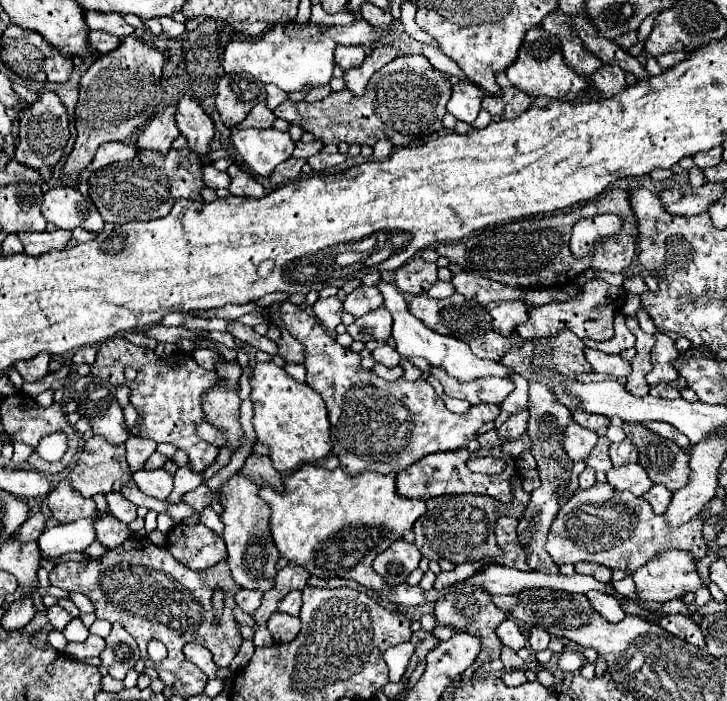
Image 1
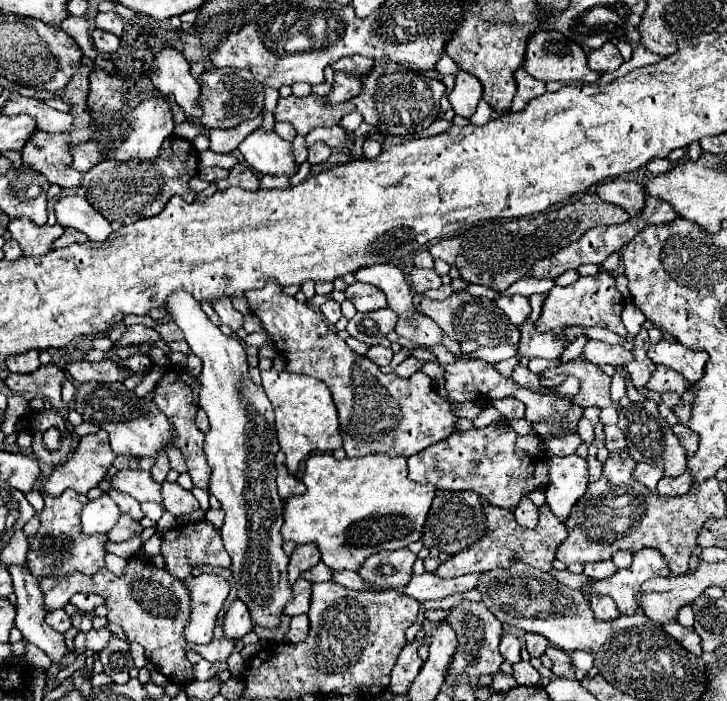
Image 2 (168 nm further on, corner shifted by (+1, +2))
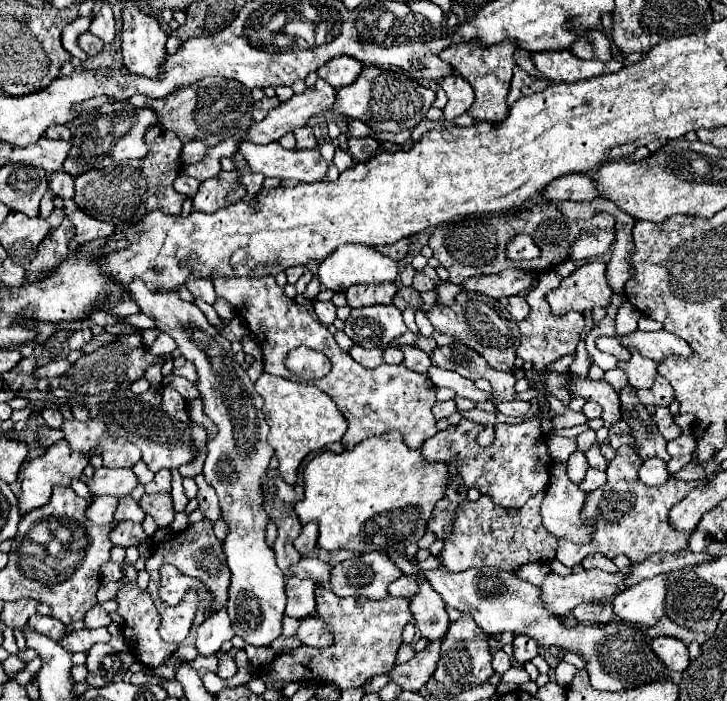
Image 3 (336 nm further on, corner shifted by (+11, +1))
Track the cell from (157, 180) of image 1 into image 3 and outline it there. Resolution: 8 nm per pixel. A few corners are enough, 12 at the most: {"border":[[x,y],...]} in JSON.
{"border":[[160,123],[144,159],[78,175],[80,211],[116,227],[180,215],[182,141]]}

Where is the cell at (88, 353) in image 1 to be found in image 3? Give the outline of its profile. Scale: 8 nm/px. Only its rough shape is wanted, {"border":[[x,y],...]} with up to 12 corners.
{"border":[[88,327],[72,333],[70,349],[80,349],[92,339]]}

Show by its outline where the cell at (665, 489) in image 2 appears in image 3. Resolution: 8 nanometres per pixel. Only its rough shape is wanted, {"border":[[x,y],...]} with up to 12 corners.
{"border":[[690,461],[674,475],[682,481],[704,481],[706,471],[700,463]]}

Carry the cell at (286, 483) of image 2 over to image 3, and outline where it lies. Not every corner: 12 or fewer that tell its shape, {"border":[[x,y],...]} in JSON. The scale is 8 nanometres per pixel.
{"border":[[266,469],[264,511],[278,525],[272,547],[284,573],[294,563],[292,541],[302,529],[294,505],[300,485]]}

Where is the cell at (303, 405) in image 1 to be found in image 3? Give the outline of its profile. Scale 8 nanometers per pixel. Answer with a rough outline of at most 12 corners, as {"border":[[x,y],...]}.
{"border":[[264,373],[268,443],[284,481],[348,421],[314,385]]}

